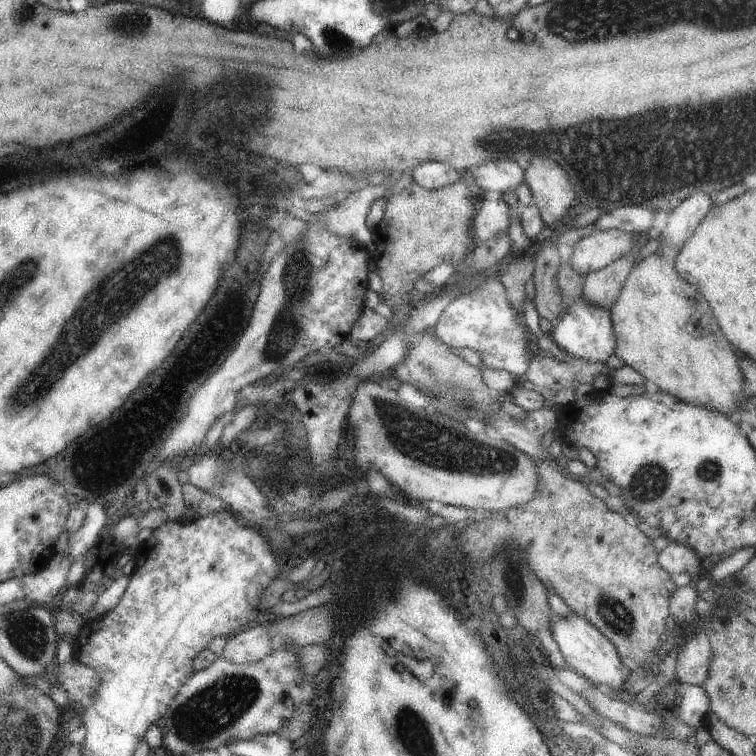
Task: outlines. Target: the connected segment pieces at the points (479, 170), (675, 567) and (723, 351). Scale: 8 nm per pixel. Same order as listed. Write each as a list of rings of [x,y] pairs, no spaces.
[[[508,158],[483,162],[472,169],[472,176],[475,185],[483,192],[492,190],[499,195],[513,192],[524,182],[523,167]]]
[[[670,541],[657,553],[657,564],[667,573],[686,572],[695,579],[699,575],[701,559],[684,544]]]
[[[651,253],[632,266],[608,311],[615,338],[614,355],[621,362],[638,372],[643,380],[653,382],[659,390],[738,421],[737,408],[743,402],[743,376],[737,364],[739,354],[721,334],[705,298],[675,272],[672,259]]]

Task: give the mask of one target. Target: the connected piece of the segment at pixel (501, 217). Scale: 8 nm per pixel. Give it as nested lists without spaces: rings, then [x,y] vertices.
[[[481,200],[475,204],[473,220],[471,220],[470,232],[473,243],[481,243],[493,236],[499,236],[501,232],[507,232],[509,228],[509,206],[503,200]]]

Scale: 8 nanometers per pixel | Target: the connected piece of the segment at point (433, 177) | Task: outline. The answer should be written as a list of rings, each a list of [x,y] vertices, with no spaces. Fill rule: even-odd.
[[[433,161],[421,162],[417,168],[413,168],[411,180],[419,188],[437,190],[437,188],[443,188],[443,186],[455,184],[460,179],[455,169],[442,162]]]

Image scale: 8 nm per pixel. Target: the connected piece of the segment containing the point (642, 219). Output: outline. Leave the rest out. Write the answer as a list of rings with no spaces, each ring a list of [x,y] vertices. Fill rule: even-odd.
[[[620,206],[604,212],[592,225],[591,232],[620,230],[621,232],[651,232],[651,222],[655,211],[645,206]]]

